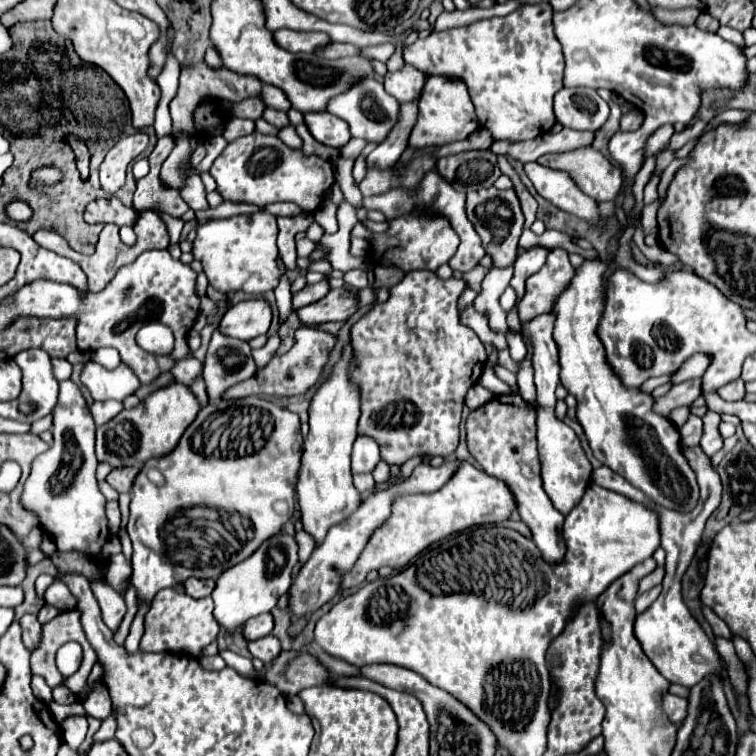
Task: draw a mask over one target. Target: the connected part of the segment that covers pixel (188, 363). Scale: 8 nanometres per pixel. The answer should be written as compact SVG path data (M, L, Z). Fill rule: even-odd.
M185 357L185 359L177 359L177 363L173 365L173 369L171 369L171 375L177 379L177 381L181 381L181 383L185 383L185 385L191 385L191 381L197 377L201 373L201 363L199 361L195 361L195 357Z

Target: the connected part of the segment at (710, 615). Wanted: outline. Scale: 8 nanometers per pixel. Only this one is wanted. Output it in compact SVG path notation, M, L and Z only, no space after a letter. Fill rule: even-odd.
M705 607L705 609L703 609L703 613L705 613L707 621L711 623L713 633L715 633L717 637L723 637L723 639L727 639L727 641L733 641L733 633L731 633L731 629L725 625L725 621L723 621L723 619L719 619L719 617L709 609L709 607Z

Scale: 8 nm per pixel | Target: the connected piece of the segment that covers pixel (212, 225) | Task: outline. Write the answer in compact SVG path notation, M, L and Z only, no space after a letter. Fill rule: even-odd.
M259 211L253 215L235 215L229 219L219 219L219 221L209 221L197 229L197 239L193 241L193 257L201 261L203 271L209 279L209 285L215 287L221 293L231 293L231 291L243 291L247 295L263 295L267 291L273 291L279 283L279 269L277 269L277 219L271 213Z

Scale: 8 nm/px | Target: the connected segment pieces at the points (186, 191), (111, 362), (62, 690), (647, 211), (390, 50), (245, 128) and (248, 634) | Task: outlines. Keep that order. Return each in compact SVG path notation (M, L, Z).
M193 169L189 178L186 178L185 184L180 192L184 201L193 210L209 208L206 200L206 190L199 175Z
M97 349L97 351L91 353L91 359L93 359L95 363L103 365L103 367L109 369L109 371L115 369L115 367L119 367L119 363L121 363L119 353L117 353L115 349Z
M59 685L59 687L53 689L53 699L55 699L57 703L59 703L59 701L63 701L63 703L73 703L73 701L75 701L75 695L69 691L69 687Z
M657 201L647 205L647 207L643 207L641 225L643 225L643 235L657 233Z
M381 44L362 48L360 55L369 59L387 62L396 49L394 44Z
M229 117L227 119L227 127L225 127L225 133L223 137L231 143L235 137L243 137L247 133L253 133L255 129L255 123L251 119L241 119L241 117Z
M263 613L263 615L253 617L245 623L243 637L247 641L255 641L255 639L261 639L261 637L269 635L271 629L273 629L273 617L271 617L271 613Z

